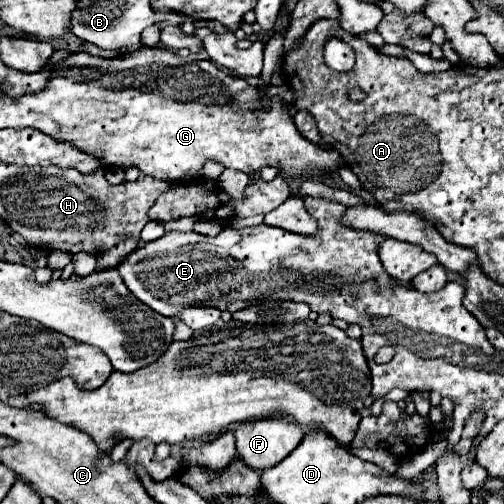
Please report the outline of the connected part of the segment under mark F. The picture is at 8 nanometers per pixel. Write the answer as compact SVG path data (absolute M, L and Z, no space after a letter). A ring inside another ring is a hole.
M264 419L264 421L248 421L238 425L234 435L236 435L238 457L244 461L244 465L262 471L286 459L302 441L304 431L294 421L288 421L288 419Z

